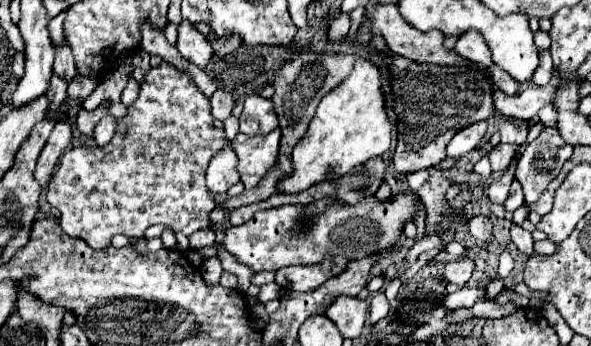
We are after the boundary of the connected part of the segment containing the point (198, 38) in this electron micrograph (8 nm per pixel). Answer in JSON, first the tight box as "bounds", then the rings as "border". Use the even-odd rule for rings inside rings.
{"bounds":[177,20,213,70],"border":[[[187,20],[181,22],[181,26],[179,26],[177,50],[183,54],[183,58],[187,58],[187,62],[195,64],[201,70],[209,64],[209,60],[213,56],[213,48],[211,48],[209,40],[197,28],[193,28],[193,24],[189,24]]]}

